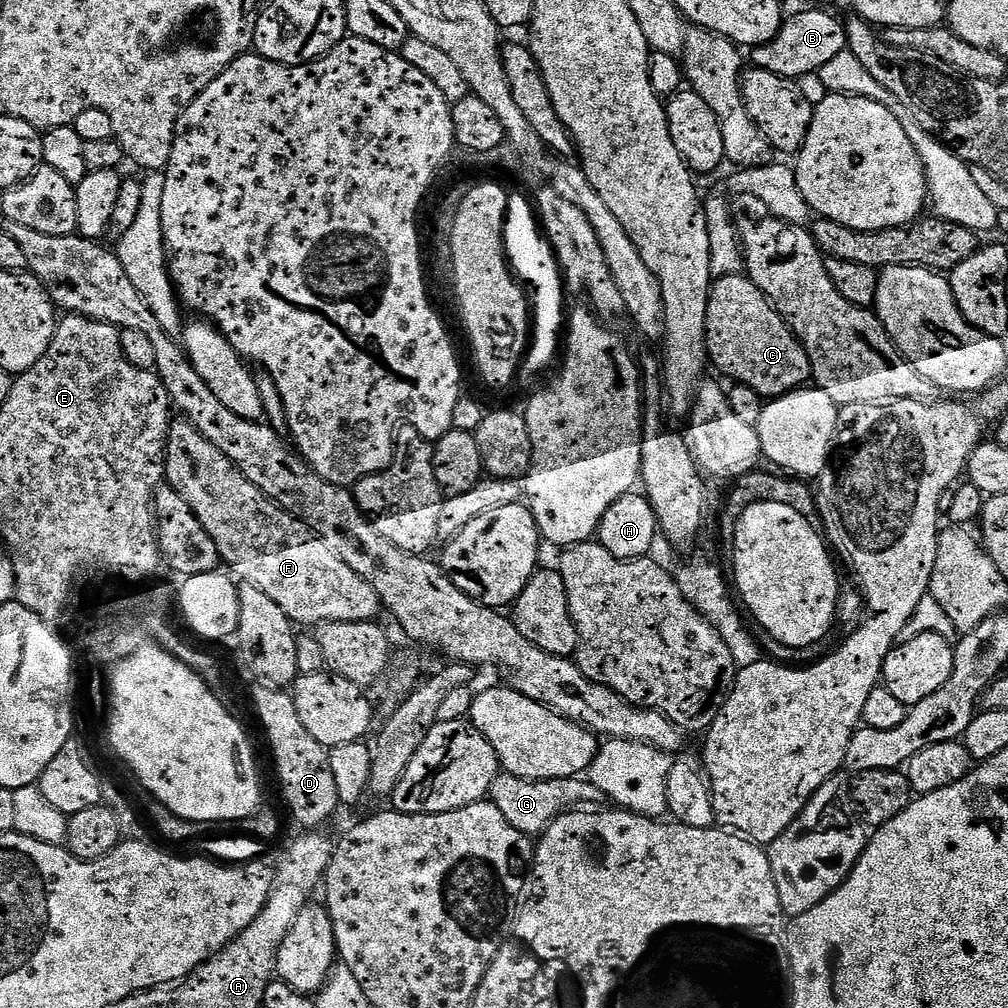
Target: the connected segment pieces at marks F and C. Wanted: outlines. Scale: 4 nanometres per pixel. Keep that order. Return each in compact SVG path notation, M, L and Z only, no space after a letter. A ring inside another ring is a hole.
M183 418L177 421L168 435L168 447L164 453L166 484L186 498L198 522L206 526L206 534L214 538L221 561L229 564L227 567L243 583L258 586L262 594L274 598L274 602L278 602L278 606L282 606L284 613L291 618L293 625L319 626L330 620L375 621L376 615L382 612L382 605L378 594L374 594L374 586L370 586L366 578L358 578L358 574L354 574L354 570L350 570L350 566L346 566L346 562L342 562L342 558L338 558L338 554L334 554L334 550L330 550L330 546L326 546L326 542L322 542L322 538L311 532L302 521L262 494L262 490L258 490L258 486L254 486L254 482L250 482L250 478L246 478L246 474L242 474L242 470L238 470L238 466L234 466L234 462L230 462L230 458L226 458L226 454L222 454L222 450L218 450L218 446L207 440L193 424Z
M747 275L721 276L713 283L706 310L706 342L711 363L716 363L717 370L725 372L736 384L750 386L759 396L785 396L788 392L805 387L812 380L812 367L806 350L790 331L787 322L780 317L772 301L762 294L762 290L758 290Z

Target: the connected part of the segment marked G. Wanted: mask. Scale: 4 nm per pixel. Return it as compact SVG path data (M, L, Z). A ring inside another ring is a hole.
M501 774L492 784L490 802L502 810L502 818L514 826L514 830L522 830L522 834L533 838L539 837L552 825L556 817L577 806L600 806L606 797L592 781L580 776L558 778L557 780L523 780L517 776Z

